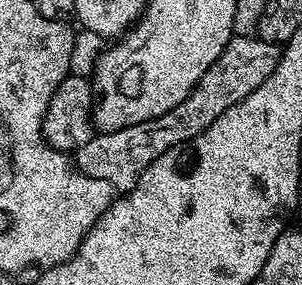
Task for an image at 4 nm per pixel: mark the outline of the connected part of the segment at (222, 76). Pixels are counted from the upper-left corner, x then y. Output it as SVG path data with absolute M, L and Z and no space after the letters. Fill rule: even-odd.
M233 35L226 50L218 54L218 62L214 62L214 66L210 66L210 70L202 74L192 93L182 102L178 102L174 110L153 120L138 122L138 126L126 126L122 130L93 134L90 142L86 142L86 146L82 146L74 154L75 171L83 176L102 178L110 182L110 186L117 193L130 191L138 178L142 178L146 166L154 162L154 158L162 158L166 150L185 144L202 134L202 130L206 130L210 122L214 122L214 118L226 114L226 110L242 102L246 94L254 94L254 90L258 90L258 86L262 86L262 82L266 82L266 78L274 74L280 61L280 53L281 49L277 45L255 35Z

